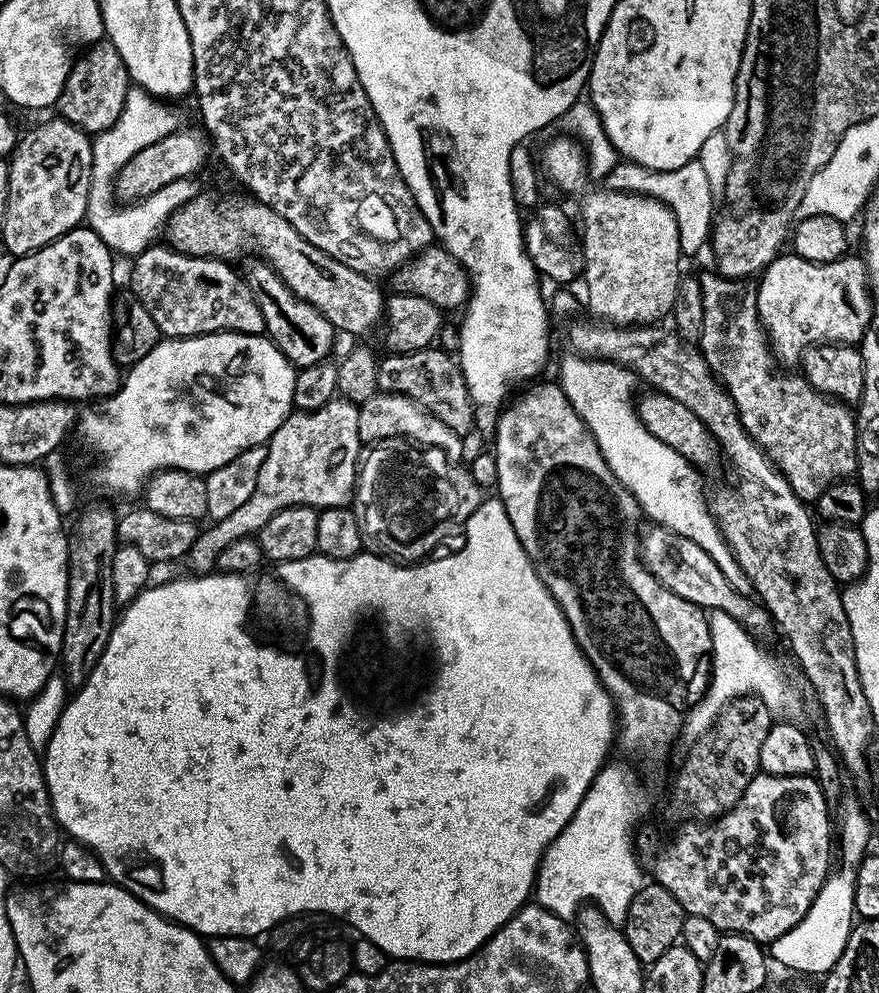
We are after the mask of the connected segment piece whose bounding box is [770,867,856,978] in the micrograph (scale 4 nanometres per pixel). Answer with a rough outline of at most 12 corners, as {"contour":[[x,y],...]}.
{"contour":[[851,867],[770,945],[792,972],[823,977],[854,927]]}

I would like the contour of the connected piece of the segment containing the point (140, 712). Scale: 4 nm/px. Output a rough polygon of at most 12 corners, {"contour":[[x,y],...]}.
{"contour":[[504,503],[123,605],[42,753],[204,938],[454,964],[611,696]]}

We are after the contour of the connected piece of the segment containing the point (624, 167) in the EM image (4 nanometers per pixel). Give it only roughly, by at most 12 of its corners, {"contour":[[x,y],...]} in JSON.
{"contour":[[621,159],[612,191],[654,197],[678,224],[680,253],[705,247],[714,223],[699,159],[651,171]]}

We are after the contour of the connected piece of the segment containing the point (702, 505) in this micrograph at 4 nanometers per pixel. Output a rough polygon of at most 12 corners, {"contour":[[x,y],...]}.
{"contour":[[568,354],[558,383],[653,525],[752,596],[697,469],[641,422],[636,373]]}

